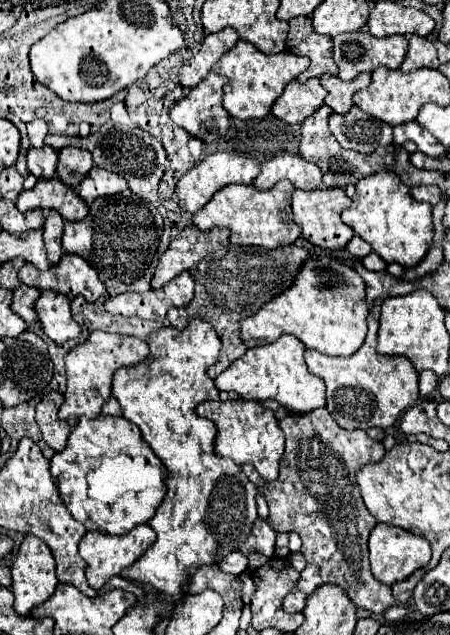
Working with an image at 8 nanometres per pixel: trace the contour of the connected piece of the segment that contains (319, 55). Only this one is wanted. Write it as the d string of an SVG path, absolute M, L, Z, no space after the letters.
M295 17L289 21L287 51L293 55L307 57L311 61L309 69L303 71L297 81L303 83L311 77L321 77L325 73L337 75L337 65L333 61L333 41L327 35L319 35L311 27L309 17Z

